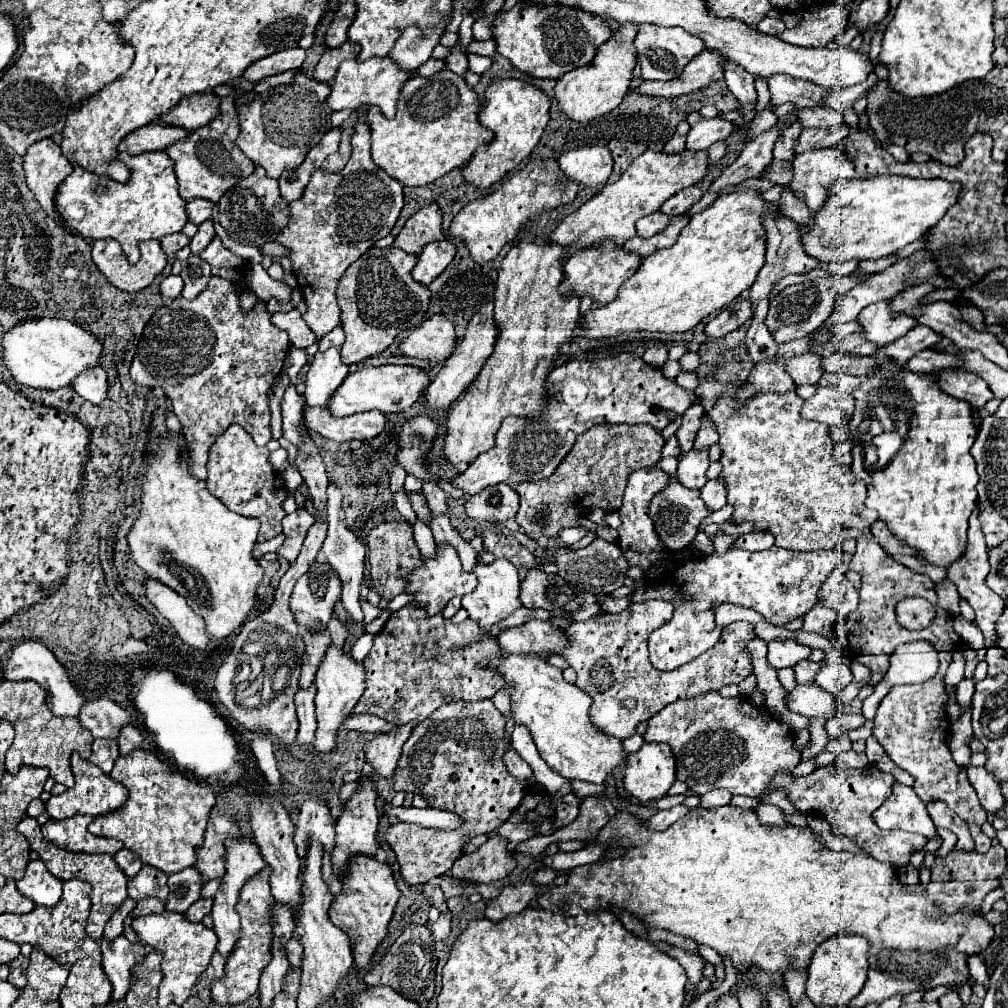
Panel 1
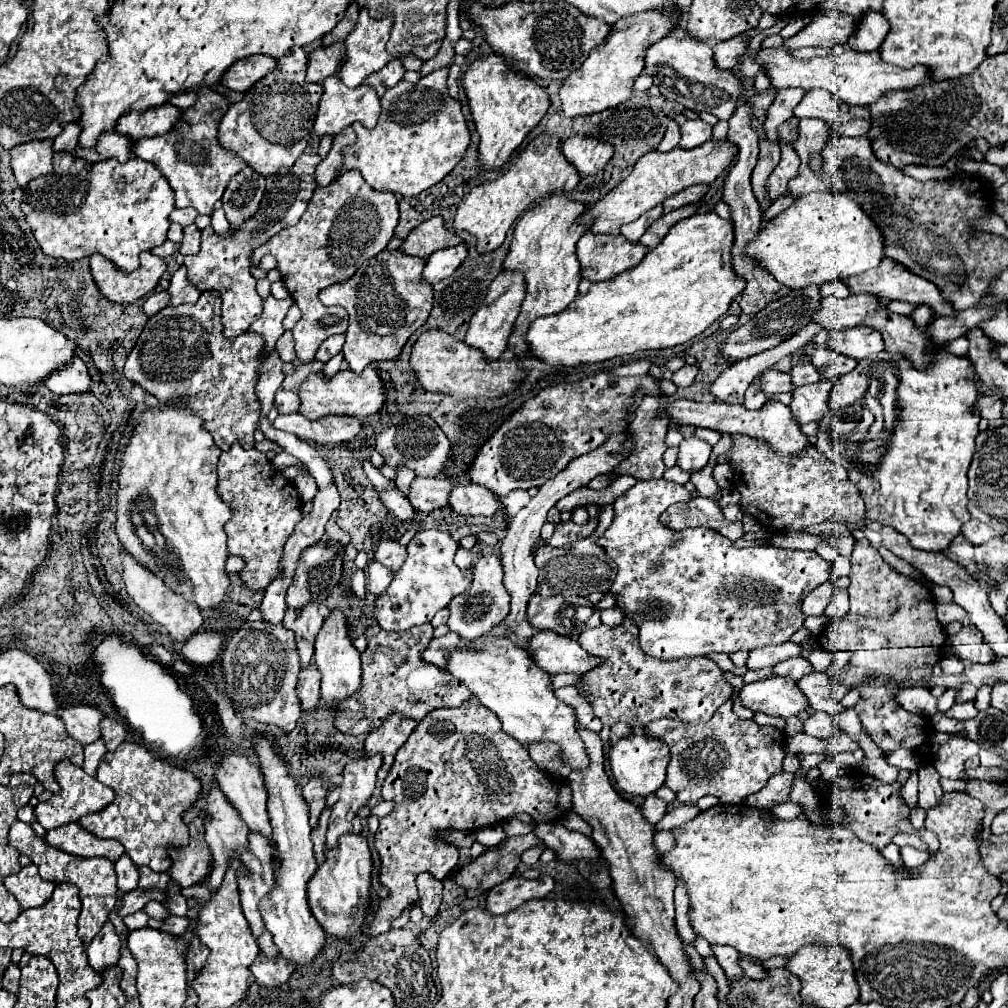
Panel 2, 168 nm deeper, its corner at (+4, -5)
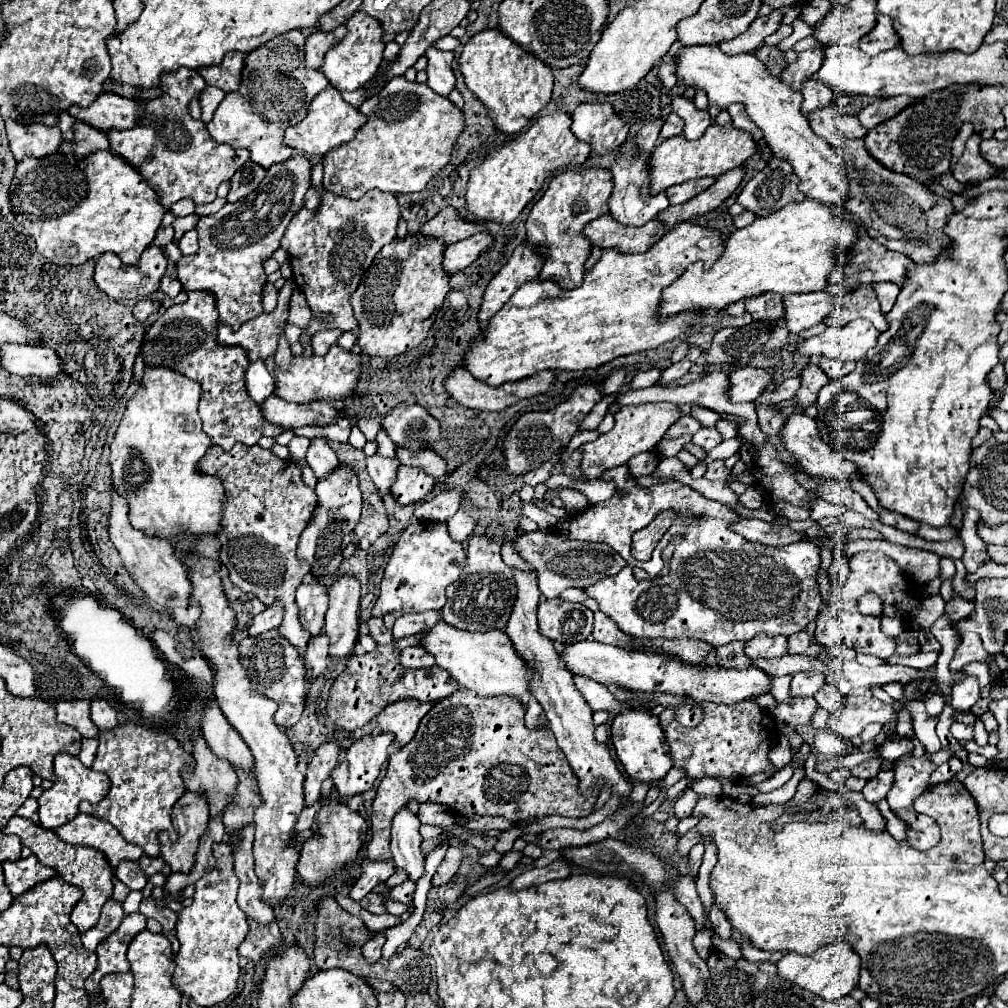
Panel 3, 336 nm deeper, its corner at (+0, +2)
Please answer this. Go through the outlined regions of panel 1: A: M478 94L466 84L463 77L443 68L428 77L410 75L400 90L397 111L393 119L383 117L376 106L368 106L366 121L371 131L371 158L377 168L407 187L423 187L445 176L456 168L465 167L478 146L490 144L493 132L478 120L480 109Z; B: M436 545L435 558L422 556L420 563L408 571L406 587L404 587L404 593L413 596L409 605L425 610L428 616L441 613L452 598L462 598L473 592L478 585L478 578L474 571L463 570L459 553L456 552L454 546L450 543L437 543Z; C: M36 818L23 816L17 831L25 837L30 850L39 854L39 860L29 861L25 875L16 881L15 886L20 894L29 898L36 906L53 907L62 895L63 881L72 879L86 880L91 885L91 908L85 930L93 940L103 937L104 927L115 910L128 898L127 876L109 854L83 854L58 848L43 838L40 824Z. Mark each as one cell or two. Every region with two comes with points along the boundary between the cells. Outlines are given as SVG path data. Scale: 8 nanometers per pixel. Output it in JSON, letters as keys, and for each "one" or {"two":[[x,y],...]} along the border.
{"A":"one","B":"one","C":{"two":[[39,858],[50,871],[62,881]]}}

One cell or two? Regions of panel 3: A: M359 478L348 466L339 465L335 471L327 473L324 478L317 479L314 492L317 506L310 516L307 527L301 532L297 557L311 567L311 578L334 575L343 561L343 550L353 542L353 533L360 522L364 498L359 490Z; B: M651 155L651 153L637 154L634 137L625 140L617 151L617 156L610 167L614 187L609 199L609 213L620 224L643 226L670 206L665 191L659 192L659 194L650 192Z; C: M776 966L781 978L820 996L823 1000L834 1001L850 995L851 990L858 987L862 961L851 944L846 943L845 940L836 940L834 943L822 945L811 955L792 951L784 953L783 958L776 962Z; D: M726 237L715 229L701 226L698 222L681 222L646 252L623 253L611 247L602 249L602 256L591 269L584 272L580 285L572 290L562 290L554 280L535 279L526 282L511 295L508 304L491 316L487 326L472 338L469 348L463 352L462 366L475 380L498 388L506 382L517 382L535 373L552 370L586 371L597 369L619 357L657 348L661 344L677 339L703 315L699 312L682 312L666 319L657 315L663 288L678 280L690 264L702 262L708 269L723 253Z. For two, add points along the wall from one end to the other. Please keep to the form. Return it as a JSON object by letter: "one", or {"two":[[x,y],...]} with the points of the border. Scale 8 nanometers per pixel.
{"A":"one","B":"one","C":"one","D":"one"}

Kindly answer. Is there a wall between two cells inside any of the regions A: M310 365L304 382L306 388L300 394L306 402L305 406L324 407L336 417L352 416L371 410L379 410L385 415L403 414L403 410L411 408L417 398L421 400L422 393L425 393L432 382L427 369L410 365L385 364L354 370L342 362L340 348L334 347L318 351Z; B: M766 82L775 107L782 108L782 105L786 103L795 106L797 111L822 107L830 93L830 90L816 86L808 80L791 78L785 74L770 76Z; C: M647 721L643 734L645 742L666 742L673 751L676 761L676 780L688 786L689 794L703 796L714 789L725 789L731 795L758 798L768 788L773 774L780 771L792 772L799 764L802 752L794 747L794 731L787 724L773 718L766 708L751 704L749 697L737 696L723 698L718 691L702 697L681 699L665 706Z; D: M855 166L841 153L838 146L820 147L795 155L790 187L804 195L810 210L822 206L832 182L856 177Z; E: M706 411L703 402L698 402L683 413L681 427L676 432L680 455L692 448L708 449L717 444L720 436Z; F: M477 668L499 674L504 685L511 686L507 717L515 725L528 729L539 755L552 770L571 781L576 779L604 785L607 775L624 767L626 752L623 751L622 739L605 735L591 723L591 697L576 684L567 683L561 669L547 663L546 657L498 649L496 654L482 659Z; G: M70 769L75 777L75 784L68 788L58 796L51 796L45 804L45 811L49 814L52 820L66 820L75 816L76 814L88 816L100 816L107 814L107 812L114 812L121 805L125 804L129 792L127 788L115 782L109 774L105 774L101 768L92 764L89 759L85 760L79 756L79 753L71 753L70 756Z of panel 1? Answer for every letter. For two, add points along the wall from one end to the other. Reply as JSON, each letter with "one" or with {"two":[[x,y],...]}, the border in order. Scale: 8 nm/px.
{"A":{"two":[[352,369],[327,399],[324,407]]},"B":"one","C":"one","D":"one","E":{"two":[[705,412],[701,417],[700,425],[693,440],[694,447]]},"F":"one","G":"one"}

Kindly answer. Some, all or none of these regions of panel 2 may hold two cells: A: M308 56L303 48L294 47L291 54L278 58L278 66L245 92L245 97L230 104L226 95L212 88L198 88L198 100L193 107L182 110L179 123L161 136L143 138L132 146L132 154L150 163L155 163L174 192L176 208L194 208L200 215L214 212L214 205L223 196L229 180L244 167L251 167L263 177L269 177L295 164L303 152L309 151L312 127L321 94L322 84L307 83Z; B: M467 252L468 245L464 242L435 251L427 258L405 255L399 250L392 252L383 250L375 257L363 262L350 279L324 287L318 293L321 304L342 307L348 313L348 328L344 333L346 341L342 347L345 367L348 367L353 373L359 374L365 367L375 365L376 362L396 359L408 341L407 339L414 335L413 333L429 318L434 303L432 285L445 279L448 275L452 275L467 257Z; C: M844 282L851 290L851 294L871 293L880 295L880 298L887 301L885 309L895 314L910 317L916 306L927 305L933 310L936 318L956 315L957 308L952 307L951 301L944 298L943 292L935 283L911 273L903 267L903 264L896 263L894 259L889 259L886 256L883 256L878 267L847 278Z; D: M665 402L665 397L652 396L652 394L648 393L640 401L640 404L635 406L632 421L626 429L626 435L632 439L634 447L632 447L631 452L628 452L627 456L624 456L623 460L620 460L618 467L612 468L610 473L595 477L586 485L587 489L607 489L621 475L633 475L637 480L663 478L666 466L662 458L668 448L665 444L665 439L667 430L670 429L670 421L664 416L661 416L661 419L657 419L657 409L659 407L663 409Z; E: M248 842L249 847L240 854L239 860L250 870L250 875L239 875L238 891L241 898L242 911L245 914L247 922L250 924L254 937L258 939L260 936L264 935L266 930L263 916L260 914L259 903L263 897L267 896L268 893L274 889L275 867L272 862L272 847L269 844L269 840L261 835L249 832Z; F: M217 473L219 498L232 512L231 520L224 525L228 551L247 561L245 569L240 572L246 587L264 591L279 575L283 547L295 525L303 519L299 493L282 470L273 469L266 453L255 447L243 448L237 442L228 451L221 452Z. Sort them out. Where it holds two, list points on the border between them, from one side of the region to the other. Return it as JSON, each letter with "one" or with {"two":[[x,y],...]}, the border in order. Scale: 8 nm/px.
{"A":{"two":[[230,104],[219,120],[217,138],[225,148],[239,156],[247,165]]},"B":{"two":[[426,258],[421,271],[421,278],[431,285]]},"C":{"two":[[887,301],[890,299],[904,300],[911,302],[915,306]]},"D":"one","E":"one","F":"one"}

